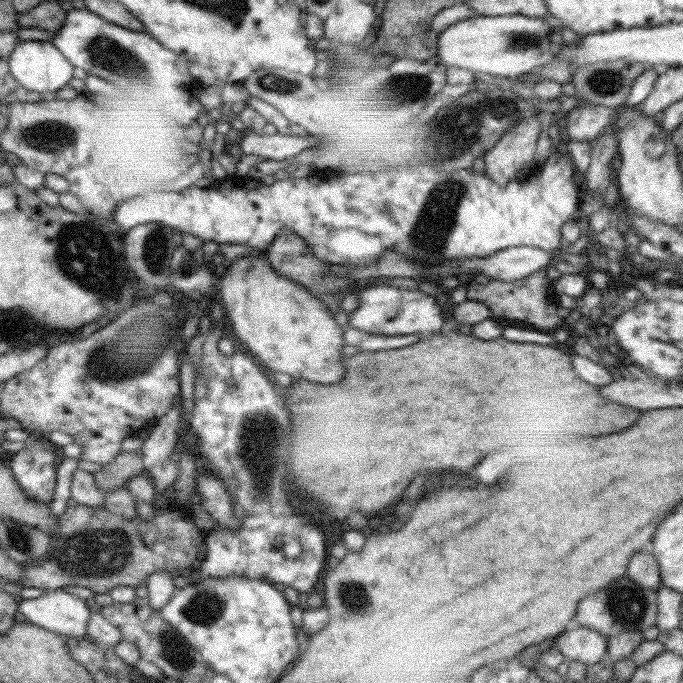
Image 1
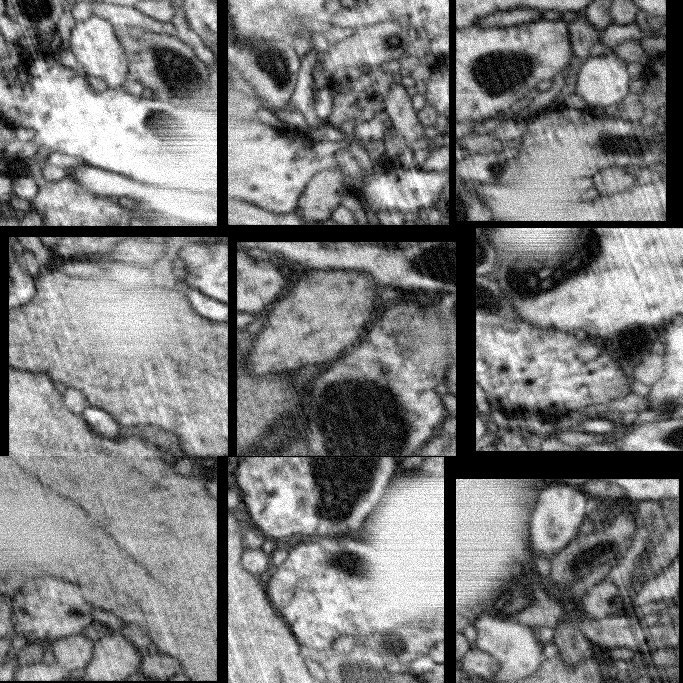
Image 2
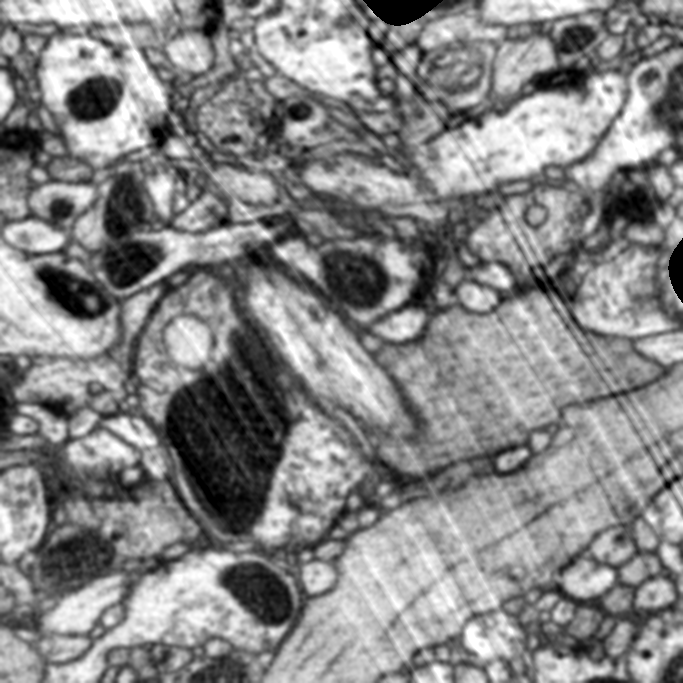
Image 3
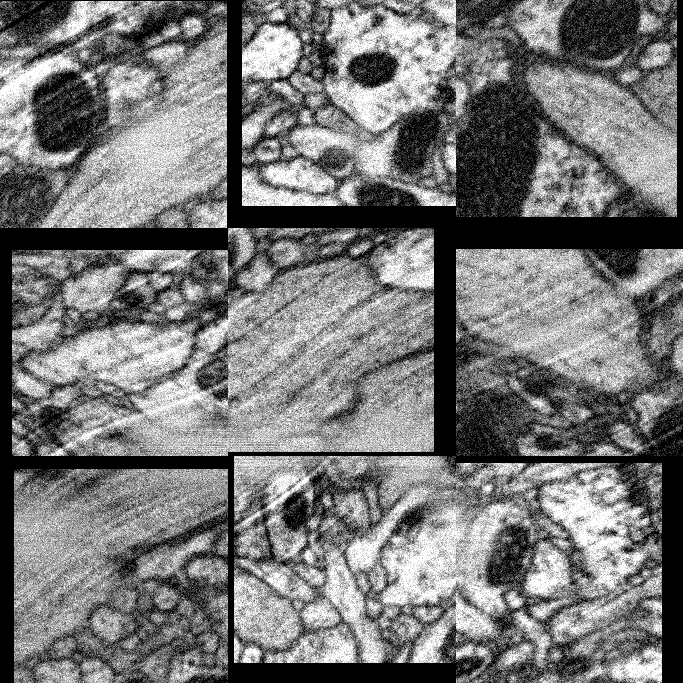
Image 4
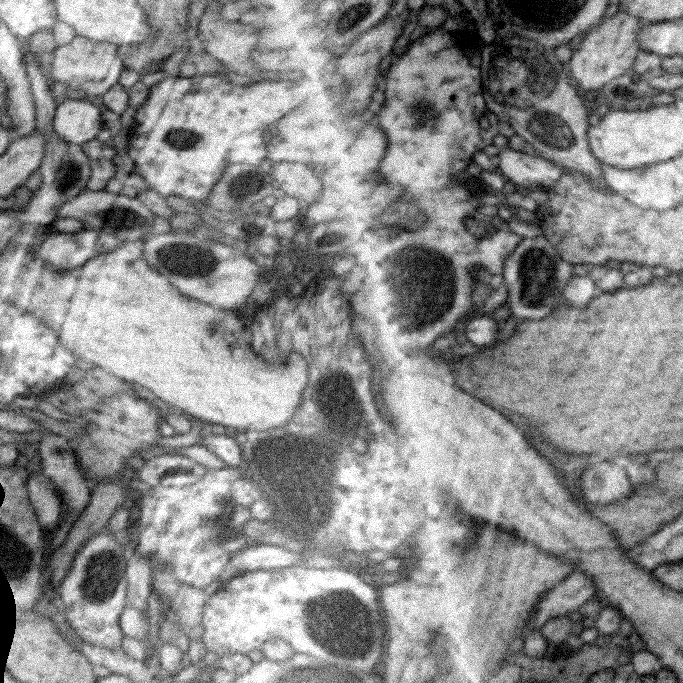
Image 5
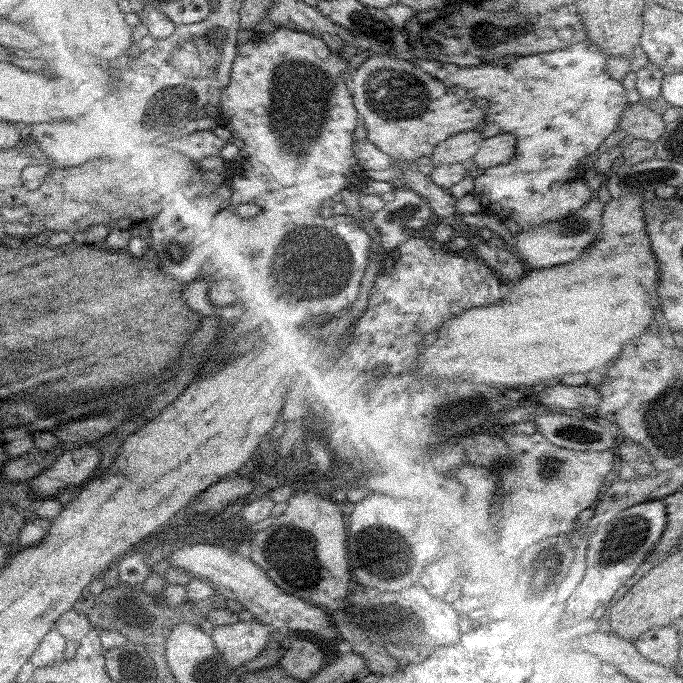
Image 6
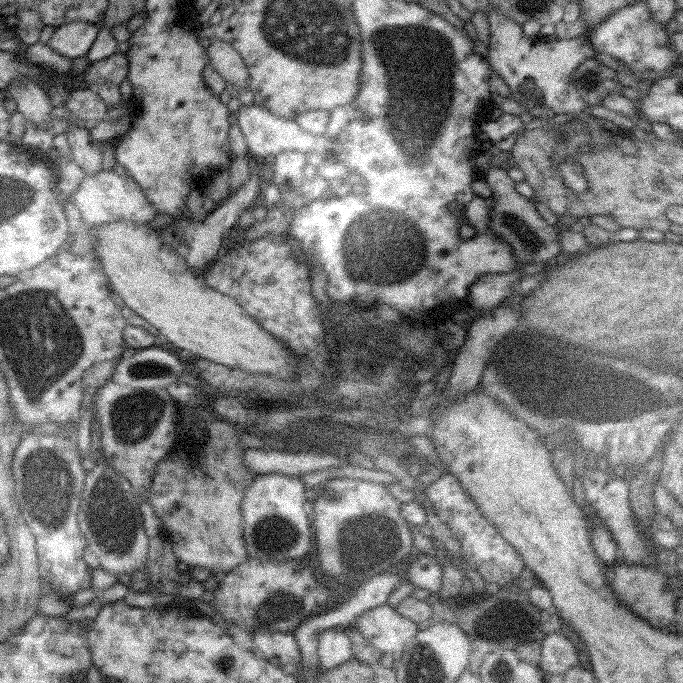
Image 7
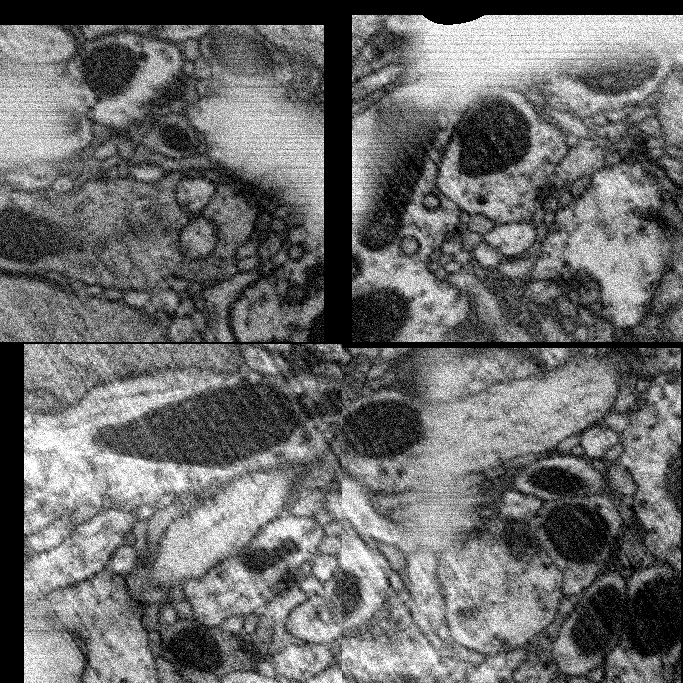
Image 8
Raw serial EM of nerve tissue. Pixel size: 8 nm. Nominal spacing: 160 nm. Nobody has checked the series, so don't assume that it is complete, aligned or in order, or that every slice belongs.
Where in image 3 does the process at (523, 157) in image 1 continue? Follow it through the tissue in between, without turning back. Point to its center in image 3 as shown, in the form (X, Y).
(517, 63)

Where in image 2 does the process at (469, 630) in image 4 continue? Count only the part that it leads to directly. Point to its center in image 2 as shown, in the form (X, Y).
(321, 194)

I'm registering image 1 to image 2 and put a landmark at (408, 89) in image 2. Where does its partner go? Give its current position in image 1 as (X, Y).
(231, 118)

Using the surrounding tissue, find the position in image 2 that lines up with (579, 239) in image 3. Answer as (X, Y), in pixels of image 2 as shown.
(4, 194)

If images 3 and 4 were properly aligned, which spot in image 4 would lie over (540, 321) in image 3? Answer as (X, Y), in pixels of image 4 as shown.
(310, 296)

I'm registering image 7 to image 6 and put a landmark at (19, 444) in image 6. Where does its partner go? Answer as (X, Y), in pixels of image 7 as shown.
(635, 438)

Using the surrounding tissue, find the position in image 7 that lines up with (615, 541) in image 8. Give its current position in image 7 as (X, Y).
(107, 423)

